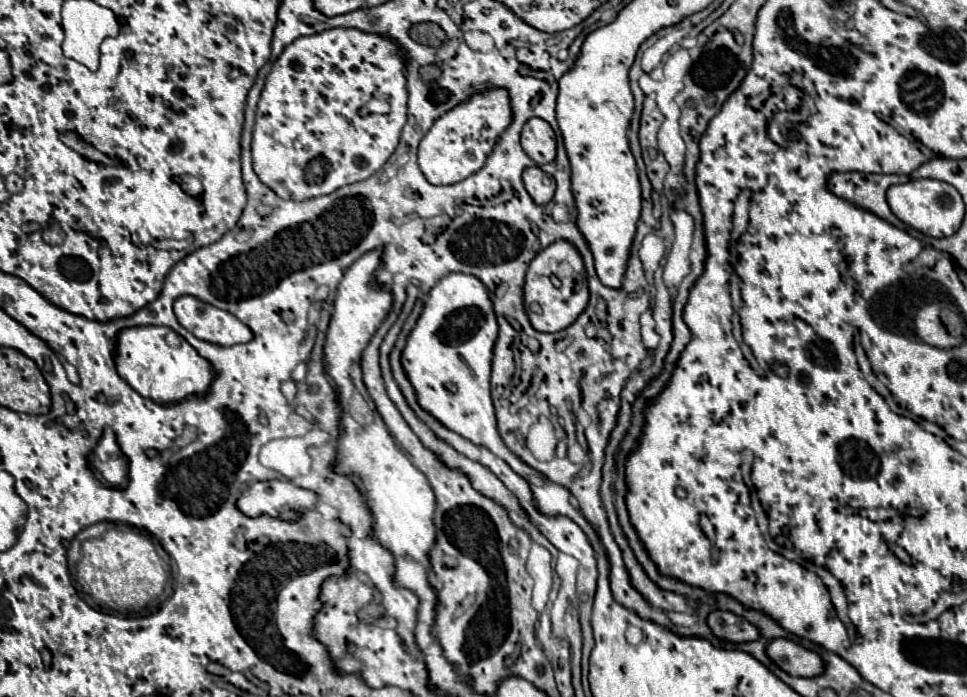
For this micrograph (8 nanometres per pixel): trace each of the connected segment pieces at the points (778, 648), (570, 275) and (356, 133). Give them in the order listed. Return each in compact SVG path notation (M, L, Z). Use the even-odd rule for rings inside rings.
M776 639L768 647L768 657L790 675L816 677L824 673L824 661L816 651L804 649L790 639Z
M554 241L542 249L530 263L524 285L524 305L532 327L544 333L556 333L572 325L588 305L588 275L580 251L570 241ZM552 277L562 281L560 289L554 287Z
M332 28L316 35L298 37L284 49L284 53L272 65L272 73L266 77L266 85L258 101L252 139L254 171L260 177L260 181L282 199L308 201L320 195L328 195L344 185L364 181L372 173L376 173L394 153L394 145L398 143L398 133L404 125L404 119L406 119L404 59L400 57L392 41L380 35L370 35L350 28ZM373 97L388 101L390 113L388 115L372 113L360 117L361 108ZM289 163L294 165L306 163L306 167L302 171L290 171Z

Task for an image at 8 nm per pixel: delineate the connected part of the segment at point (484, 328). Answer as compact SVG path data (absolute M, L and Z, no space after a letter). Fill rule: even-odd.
M450 273L432 287L430 295L426 297L424 311L416 327L412 329L406 349L402 353L402 365L416 389L420 407L428 409L440 423L444 423L448 429L456 431L458 435L476 445L484 445L484 439L500 439L490 395L490 373L496 337L498 337L498 323L486 285L474 275Z

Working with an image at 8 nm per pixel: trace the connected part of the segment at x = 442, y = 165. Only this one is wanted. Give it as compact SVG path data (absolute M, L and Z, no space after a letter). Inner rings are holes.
M490 87L486 91L472 93L466 101L458 103L456 107L446 111L440 119L436 119L432 129L420 141L418 165L422 171L426 171L424 177L432 185L452 185L474 175L484 165L486 156L492 153L500 135L510 127L512 117L514 113L512 113L508 89ZM430 151L434 151L432 159L430 159Z

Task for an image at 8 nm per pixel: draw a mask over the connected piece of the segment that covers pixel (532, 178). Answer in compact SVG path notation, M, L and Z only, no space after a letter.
M540 167L526 169L524 175L522 175L522 181L524 181L526 191L530 193L530 197L538 205L544 205L544 203L552 201L554 191L556 191L556 181L554 181L554 177L544 173Z

